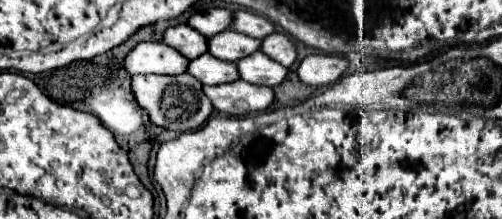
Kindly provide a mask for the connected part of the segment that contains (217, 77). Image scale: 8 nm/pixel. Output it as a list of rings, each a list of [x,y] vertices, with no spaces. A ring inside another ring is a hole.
[[[202,54],[190,62],[188,72],[198,78],[202,84],[224,84],[238,80],[238,68],[234,62],[218,60],[210,54]]]

